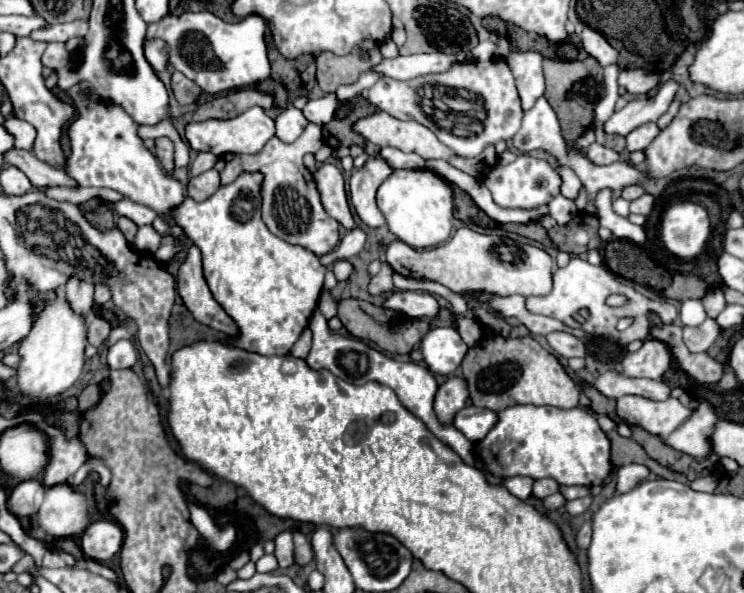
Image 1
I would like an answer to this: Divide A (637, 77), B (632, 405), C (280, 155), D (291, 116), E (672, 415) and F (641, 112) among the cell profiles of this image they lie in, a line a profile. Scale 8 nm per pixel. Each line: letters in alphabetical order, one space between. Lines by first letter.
A
B E
C
D
F

